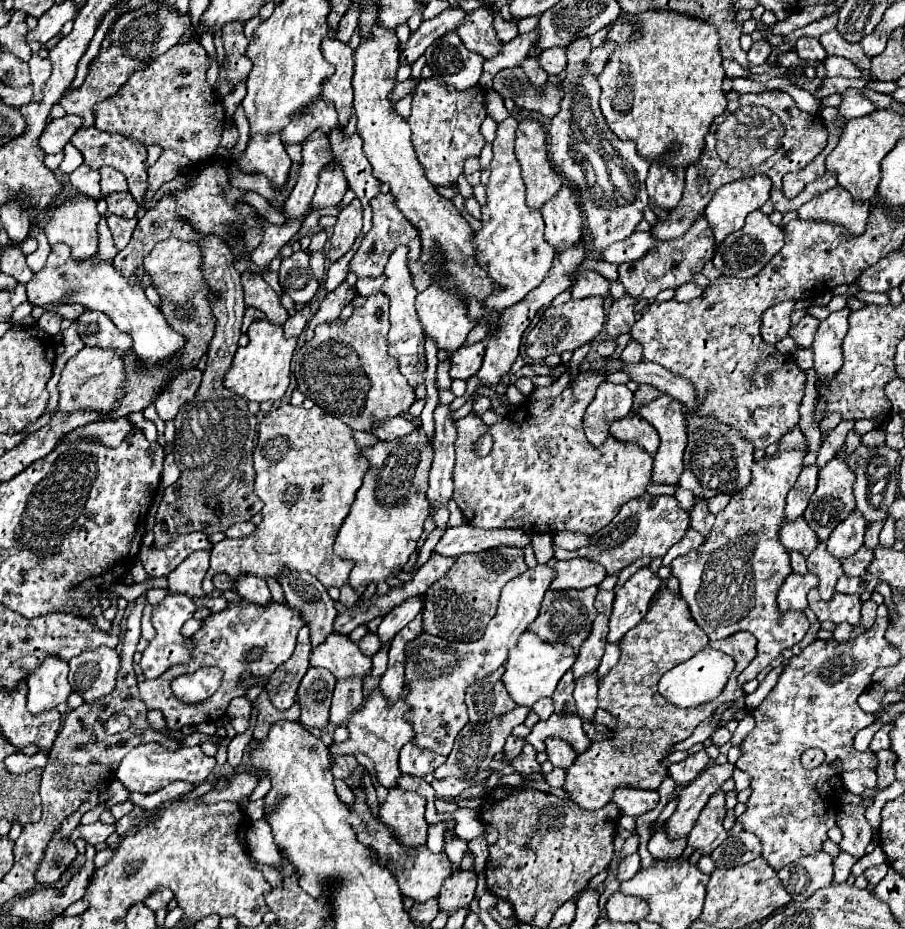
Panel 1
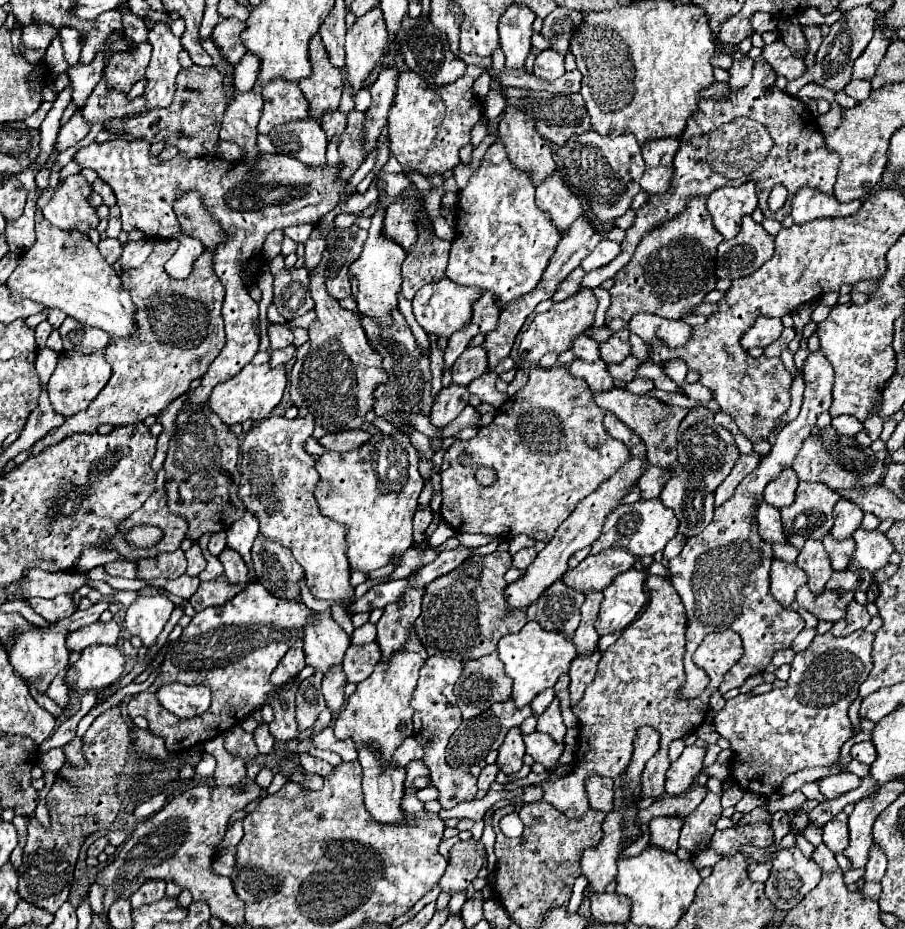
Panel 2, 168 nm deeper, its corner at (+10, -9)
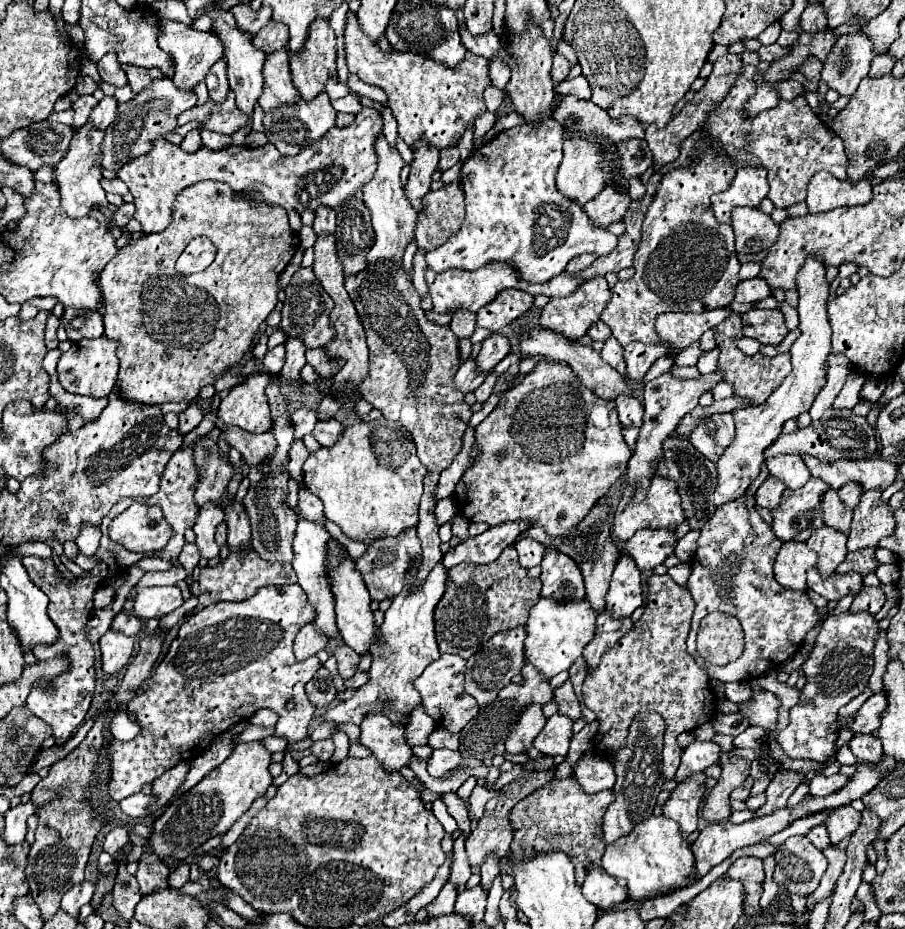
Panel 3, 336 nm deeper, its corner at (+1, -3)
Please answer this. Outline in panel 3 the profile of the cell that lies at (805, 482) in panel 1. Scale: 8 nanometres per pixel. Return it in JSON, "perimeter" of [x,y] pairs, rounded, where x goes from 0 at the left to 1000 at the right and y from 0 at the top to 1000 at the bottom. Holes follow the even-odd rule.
{"perimeter":[[[855,491],[846,495],[846,504],[853,512],[864,517],[869,525],[884,525],[895,515],[895,508],[884,491]]]}

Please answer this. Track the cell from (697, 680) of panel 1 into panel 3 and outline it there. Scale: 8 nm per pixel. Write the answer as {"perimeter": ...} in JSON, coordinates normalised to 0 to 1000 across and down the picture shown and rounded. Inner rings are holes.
{"perimeter":[[[824,532],[822,536],[800,543],[789,551],[789,555],[776,568],[760,624],[760,635],[769,648],[765,678],[760,685],[760,703],[780,719],[785,730],[793,730],[798,734],[835,732],[853,717],[860,721],[884,700],[891,682],[904,670],[902,652],[895,648],[891,637],[869,635],[855,624],[853,609],[864,583],[855,577],[853,568],[842,560],[833,545],[833,534]],[[789,657],[813,663],[822,678],[820,706],[798,718],[781,715],[769,698],[773,667]]]}

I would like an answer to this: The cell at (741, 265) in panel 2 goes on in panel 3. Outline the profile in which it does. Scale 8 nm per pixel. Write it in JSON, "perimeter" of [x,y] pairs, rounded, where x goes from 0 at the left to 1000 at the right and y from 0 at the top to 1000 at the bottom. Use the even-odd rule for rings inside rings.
{"perimeter":[[[827,222],[811,224],[807,241],[813,252],[813,271],[820,284],[842,282],[849,273],[849,267],[857,260],[862,248],[849,230]]]}

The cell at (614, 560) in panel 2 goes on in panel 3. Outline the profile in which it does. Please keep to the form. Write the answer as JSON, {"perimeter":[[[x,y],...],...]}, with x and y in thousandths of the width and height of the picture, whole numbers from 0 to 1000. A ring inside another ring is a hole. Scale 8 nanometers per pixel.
{"perimeter":[[[703,573],[690,586],[687,596],[698,598],[707,614],[723,614],[738,598],[745,596],[747,583],[747,573]]]}

